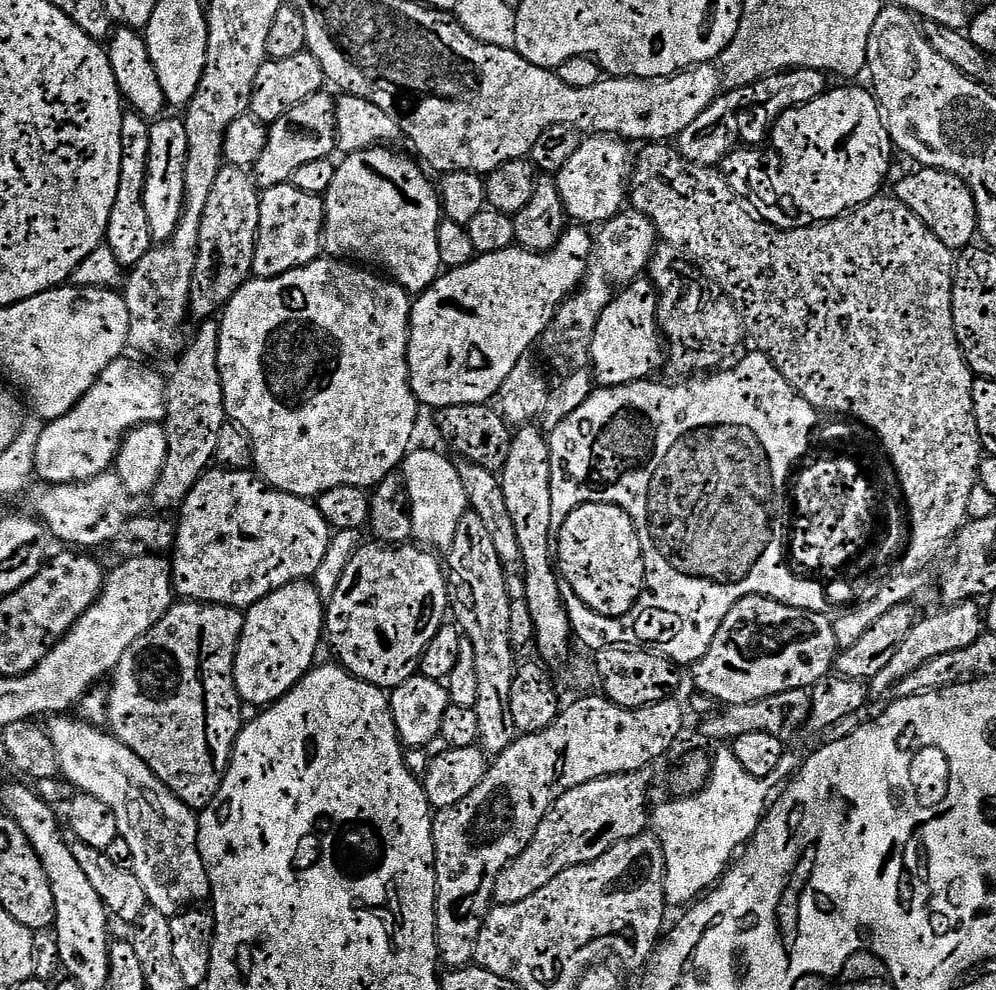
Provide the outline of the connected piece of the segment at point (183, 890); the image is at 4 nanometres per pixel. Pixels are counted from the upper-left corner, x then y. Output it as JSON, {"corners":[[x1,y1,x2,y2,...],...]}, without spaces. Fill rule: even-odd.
{"corners":[[54,714,47,719,45,728,54,750,58,753,60,773,63,779,74,784,77,791,90,793,92,797,106,802,114,811,120,836,124,837,131,852,130,869,144,889,149,907,166,914,169,918,187,906,196,906,207,901,212,895,212,887,206,874,206,866,200,857,198,846,198,816,193,809,173,794,153,771,134,754,121,740,105,729,98,729,86,722,72,718,70,714]]}

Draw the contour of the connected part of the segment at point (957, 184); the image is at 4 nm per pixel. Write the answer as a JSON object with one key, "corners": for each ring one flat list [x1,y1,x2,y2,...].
{"corners":[[921,167,913,176,904,176,896,184,894,195,907,208,914,210,922,222,940,239,946,247,963,250,978,236,978,219,974,194,960,176,943,172,937,168]]}

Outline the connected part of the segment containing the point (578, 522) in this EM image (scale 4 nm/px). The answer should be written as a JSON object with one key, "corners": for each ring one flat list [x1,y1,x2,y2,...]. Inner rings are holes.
{"corners":[[586,503,578,508,575,508,575,510,573,510,571,514,567,516,566,522,564,522,562,525,559,525,557,532,559,532,559,534,556,534,556,565,559,575,561,576,561,579,565,581,567,587,569,584,573,592,578,596,576,598,581,603,587,605,592,612,596,612,600,616,604,616,608,619,619,619,620,617,625,616,625,614,627,614,630,609,635,606,638,598,645,589,644,551,641,548,641,538,636,528,636,523,634,523,630,516,616,504]]}

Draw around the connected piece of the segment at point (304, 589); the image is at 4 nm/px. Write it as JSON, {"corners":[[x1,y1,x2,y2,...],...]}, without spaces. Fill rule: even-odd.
{"corners":[[308,578,290,582,247,609,234,666,236,689,245,705,271,706,275,704,317,663,316,651,319,650,320,644,322,648,322,637,326,632,324,626,326,600,323,595,320,597,319,590,312,583,313,581]]}

